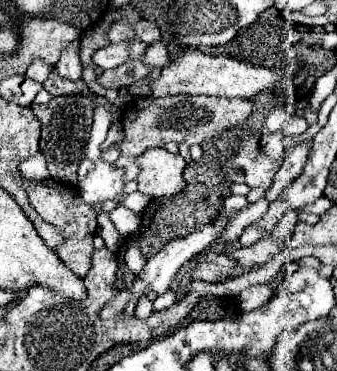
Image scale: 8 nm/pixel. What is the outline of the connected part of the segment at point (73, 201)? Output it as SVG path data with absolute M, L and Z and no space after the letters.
M44 180L36 186L26 186L26 192L30 196L30 204L42 216L42 220L56 226L66 238L66 242L62 246L54 248L58 258L72 272L76 272L80 278L84 278L88 268L90 268L90 256L94 252L92 238L96 236L96 212L82 200L78 190L74 186L68 186L68 184L60 184L60 182L56 184L54 180Z

